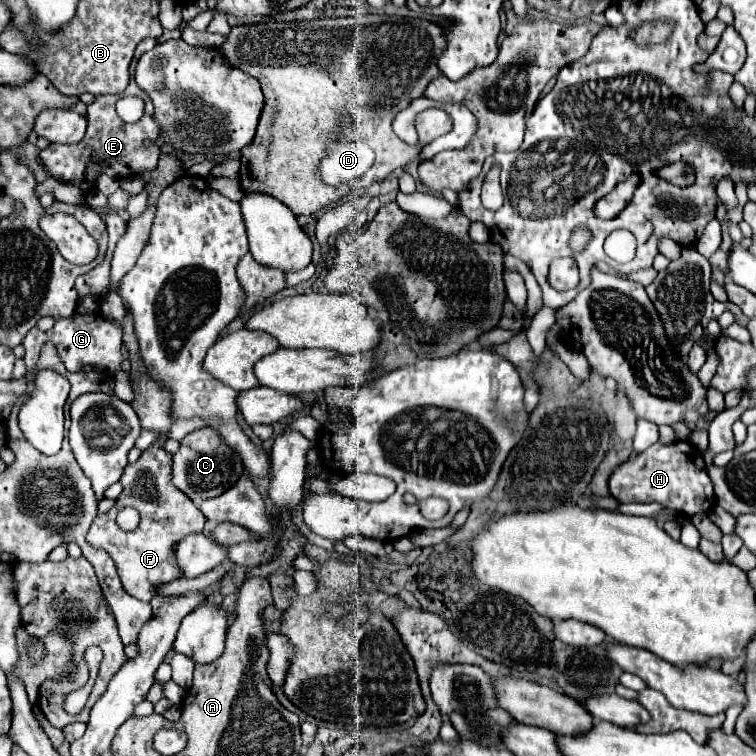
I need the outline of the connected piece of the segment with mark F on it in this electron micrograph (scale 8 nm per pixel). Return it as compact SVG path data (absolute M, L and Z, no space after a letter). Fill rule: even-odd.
M159 438L141 454L137 462L127 464L119 480L123 484L123 492L117 500L117 506L111 508L107 514L97 514L97 520L93 520L87 534L87 542L93 548L103 548L113 558L125 590L143 602L151 602L151 598L157 596L155 590L159 584L181 578L181 568L175 556L177 540L181 540L181 536L199 534L205 526L205 516L201 514L201 510L171 484L173 460L171 454L161 448L163 440L165 438ZM123 506L133 506L141 514L141 524L133 532L123 532L115 524L115 516Z

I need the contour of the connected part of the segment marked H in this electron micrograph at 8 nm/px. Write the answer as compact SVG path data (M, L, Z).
M681 440L669 446L657 442L637 458L621 464L609 480L609 490L611 496L621 504L657 502L681 516L709 512L711 506L715 504L713 484L707 476L703 454L693 444Z

